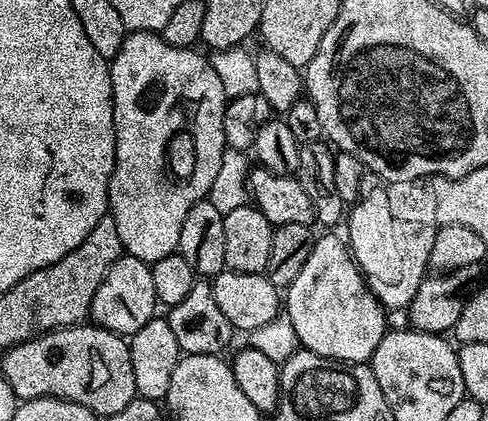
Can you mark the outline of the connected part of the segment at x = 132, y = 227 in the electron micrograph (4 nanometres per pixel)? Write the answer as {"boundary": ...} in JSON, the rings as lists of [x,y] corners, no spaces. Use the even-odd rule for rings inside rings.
{"boundary":[[[128,31],[127,37],[121,42],[121,50],[117,50],[117,54],[109,61],[113,86],[113,118],[115,119],[115,165],[107,191],[107,206],[113,222],[117,222],[117,234],[121,237],[124,253],[150,265],[156,264],[161,258],[178,253],[181,225],[185,222],[185,214],[189,214],[189,210],[199,200],[208,199],[208,192],[213,185],[217,170],[220,169],[222,154],[228,148],[222,120],[226,114],[229,90],[222,85],[212,61],[195,51],[199,50],[194,47],[178,48],[165,42],[158,32]]]}

